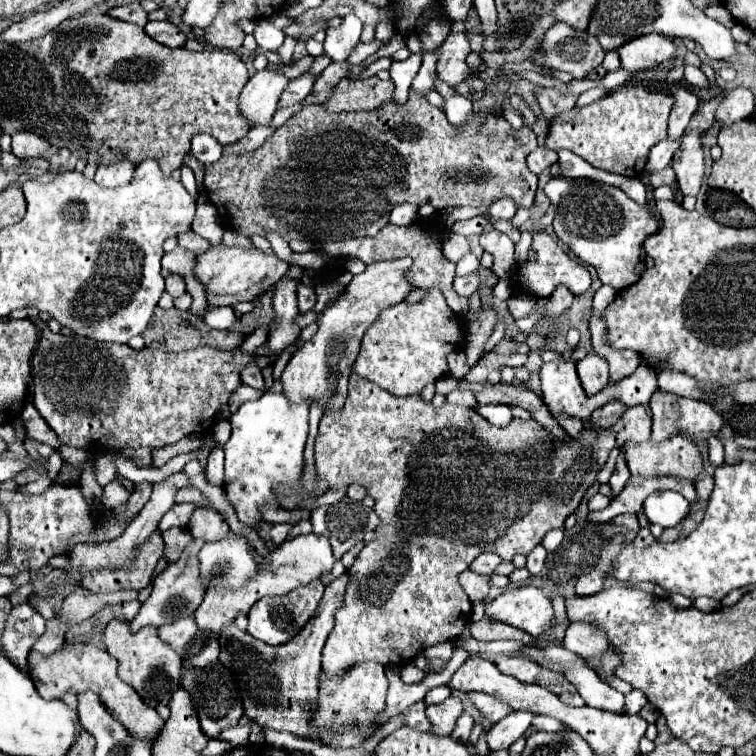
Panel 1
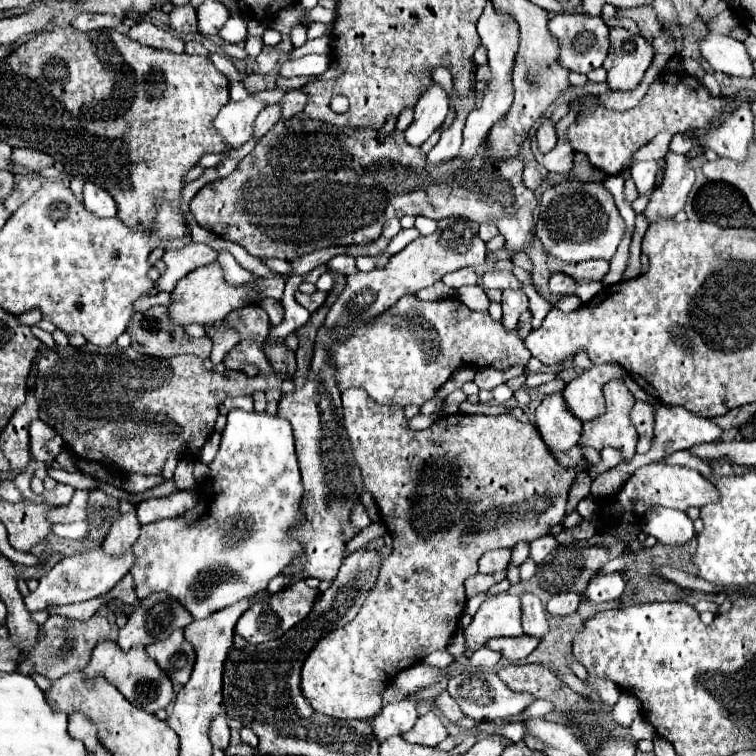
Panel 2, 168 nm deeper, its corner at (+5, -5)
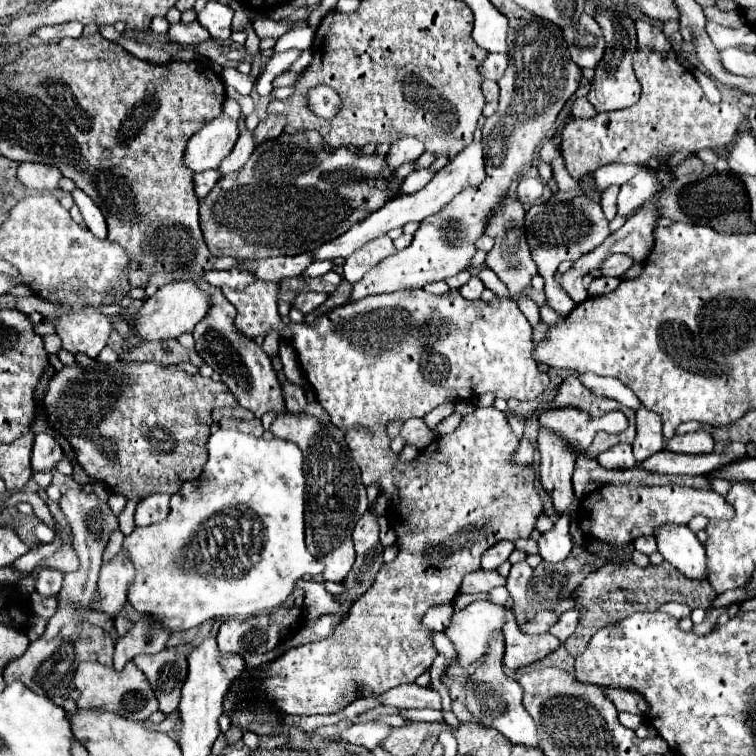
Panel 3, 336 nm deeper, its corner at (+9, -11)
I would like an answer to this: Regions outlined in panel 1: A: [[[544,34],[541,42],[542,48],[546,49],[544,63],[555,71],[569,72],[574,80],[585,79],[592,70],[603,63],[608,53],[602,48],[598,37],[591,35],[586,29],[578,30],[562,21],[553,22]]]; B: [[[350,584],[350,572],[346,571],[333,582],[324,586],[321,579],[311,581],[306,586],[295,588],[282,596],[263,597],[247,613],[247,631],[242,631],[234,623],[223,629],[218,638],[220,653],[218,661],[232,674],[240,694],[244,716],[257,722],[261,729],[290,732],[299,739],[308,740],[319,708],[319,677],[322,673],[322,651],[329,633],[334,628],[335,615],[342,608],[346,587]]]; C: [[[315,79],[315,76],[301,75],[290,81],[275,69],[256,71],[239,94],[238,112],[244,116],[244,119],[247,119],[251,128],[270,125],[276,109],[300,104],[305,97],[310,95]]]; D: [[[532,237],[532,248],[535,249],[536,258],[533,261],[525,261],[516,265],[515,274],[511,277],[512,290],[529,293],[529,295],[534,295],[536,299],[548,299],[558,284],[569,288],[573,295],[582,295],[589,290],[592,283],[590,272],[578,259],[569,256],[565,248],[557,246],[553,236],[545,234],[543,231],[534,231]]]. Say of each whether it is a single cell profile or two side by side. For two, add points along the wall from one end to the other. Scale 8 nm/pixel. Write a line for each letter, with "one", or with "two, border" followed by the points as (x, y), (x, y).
A: one
B: two, border (324, 586), (310, 617), (297, 633), (286, 641), (273, 645), (246, 632)
C: two, border (290, 81), (276, 103), (277, 108)
D: one

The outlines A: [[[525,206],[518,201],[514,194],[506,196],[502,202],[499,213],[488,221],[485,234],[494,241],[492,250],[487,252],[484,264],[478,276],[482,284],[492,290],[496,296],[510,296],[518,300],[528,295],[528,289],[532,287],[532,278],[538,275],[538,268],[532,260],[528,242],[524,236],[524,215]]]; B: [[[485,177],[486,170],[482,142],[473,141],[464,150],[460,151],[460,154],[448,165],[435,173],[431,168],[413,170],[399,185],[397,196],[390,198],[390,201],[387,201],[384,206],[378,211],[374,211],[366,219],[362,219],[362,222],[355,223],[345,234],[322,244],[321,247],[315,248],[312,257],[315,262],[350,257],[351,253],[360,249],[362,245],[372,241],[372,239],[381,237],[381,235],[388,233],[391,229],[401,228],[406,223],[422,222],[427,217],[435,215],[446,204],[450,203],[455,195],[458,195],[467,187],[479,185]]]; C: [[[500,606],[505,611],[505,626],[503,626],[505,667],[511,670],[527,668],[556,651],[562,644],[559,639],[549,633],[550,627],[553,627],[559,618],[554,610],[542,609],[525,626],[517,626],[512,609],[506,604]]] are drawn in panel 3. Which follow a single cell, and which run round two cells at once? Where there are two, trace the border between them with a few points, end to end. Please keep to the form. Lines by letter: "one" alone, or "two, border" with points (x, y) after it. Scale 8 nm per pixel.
A: two, border (486, 266), (497, 276), (509, 295)
B: two, border (434, 173), (432, 178), (422, 188), (410, 194), (398, 195)
C: two, border (519, 626), (518, 629), (526, 634), (548, 632)

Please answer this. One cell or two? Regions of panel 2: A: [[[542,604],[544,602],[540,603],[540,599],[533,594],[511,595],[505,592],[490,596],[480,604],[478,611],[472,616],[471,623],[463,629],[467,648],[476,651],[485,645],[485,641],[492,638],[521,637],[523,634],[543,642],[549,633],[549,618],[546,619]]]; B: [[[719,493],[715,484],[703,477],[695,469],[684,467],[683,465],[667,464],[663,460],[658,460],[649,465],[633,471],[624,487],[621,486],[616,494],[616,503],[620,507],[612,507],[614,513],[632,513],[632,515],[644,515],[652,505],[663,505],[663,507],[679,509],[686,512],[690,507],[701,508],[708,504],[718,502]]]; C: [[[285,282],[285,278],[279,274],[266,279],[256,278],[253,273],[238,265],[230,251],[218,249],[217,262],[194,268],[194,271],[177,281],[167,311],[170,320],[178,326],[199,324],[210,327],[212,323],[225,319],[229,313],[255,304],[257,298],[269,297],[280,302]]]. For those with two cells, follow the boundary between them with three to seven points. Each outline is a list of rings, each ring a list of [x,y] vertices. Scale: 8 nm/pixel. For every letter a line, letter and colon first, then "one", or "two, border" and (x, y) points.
A: two, border (520, 594), (521, 614), (523, 633)
B: one
C: two, border (216, 262), (220, 265), (224, 278), (231, 283), (244, 284), (252, 281), (255, 277)

